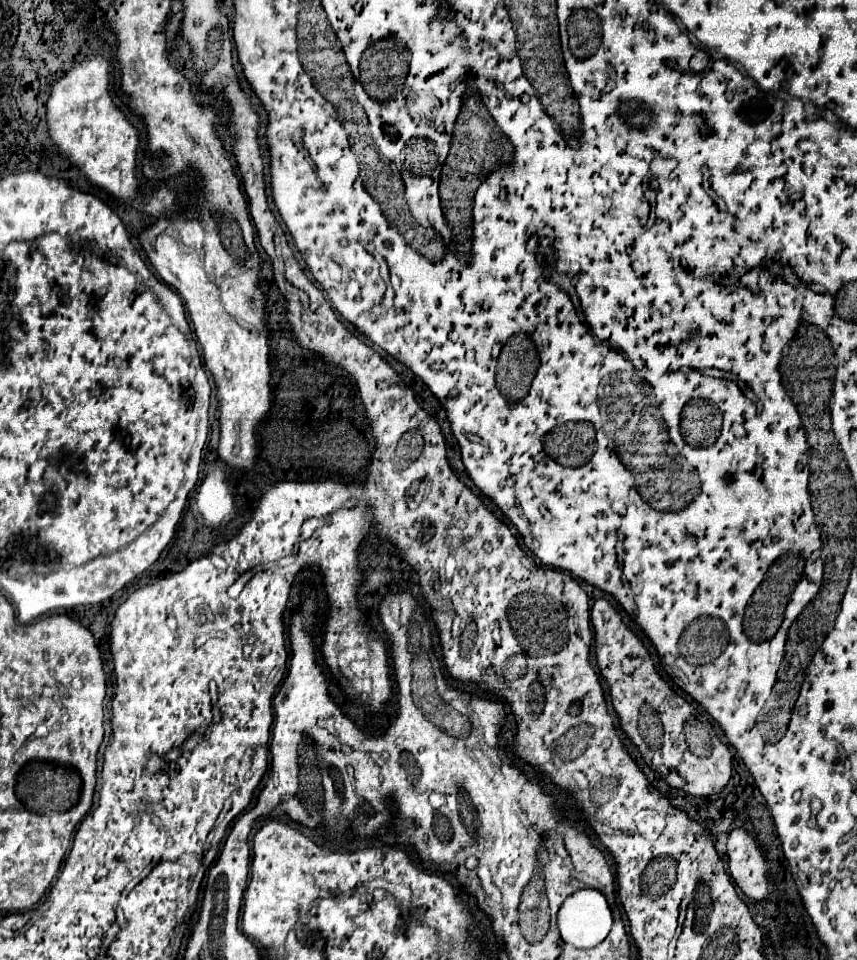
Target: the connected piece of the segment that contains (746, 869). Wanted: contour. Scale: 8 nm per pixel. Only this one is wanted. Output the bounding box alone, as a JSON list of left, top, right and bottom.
[728,829,770,899]

